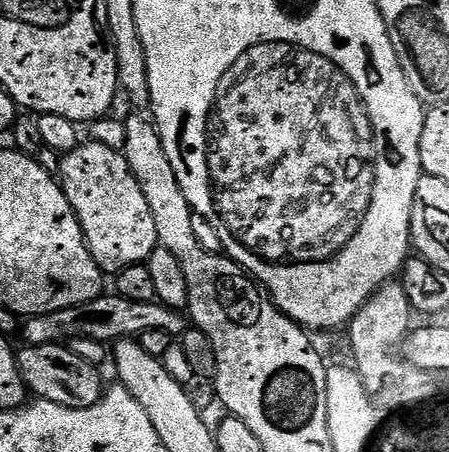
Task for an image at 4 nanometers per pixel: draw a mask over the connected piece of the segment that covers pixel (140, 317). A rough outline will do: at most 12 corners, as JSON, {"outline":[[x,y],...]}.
{"outline":[[118,295],[28,317],[27,345],[114,343],[145,331],[179,339],[188,318]]}

